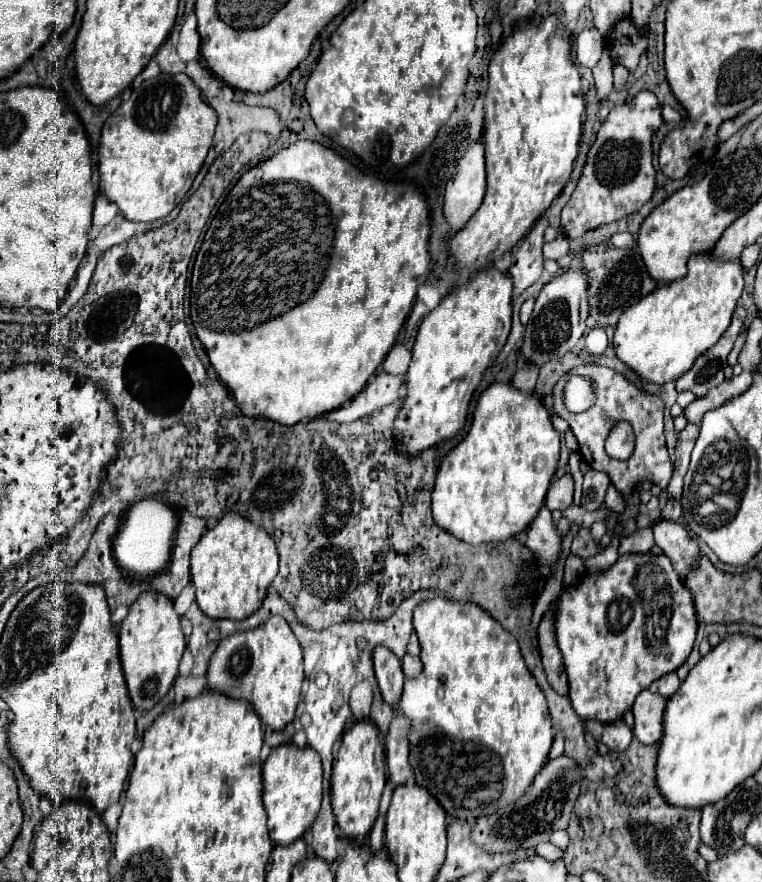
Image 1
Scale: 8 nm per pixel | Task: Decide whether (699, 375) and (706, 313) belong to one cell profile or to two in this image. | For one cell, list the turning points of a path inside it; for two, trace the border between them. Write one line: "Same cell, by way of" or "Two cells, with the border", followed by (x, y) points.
Two cells, with the border (680, 377), (683, 373), (689, 372), (689, 369), (693, 368), (693, 363), (713, 345), (716, 345), (717, 341), (720, 341), (721, 335), (724, 334)

